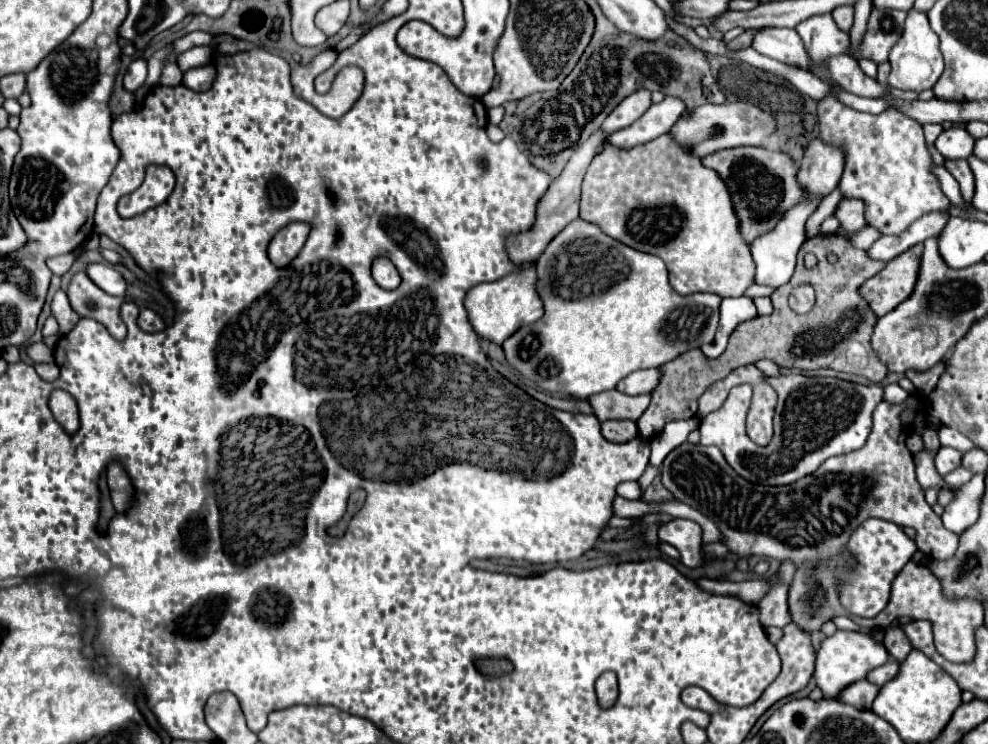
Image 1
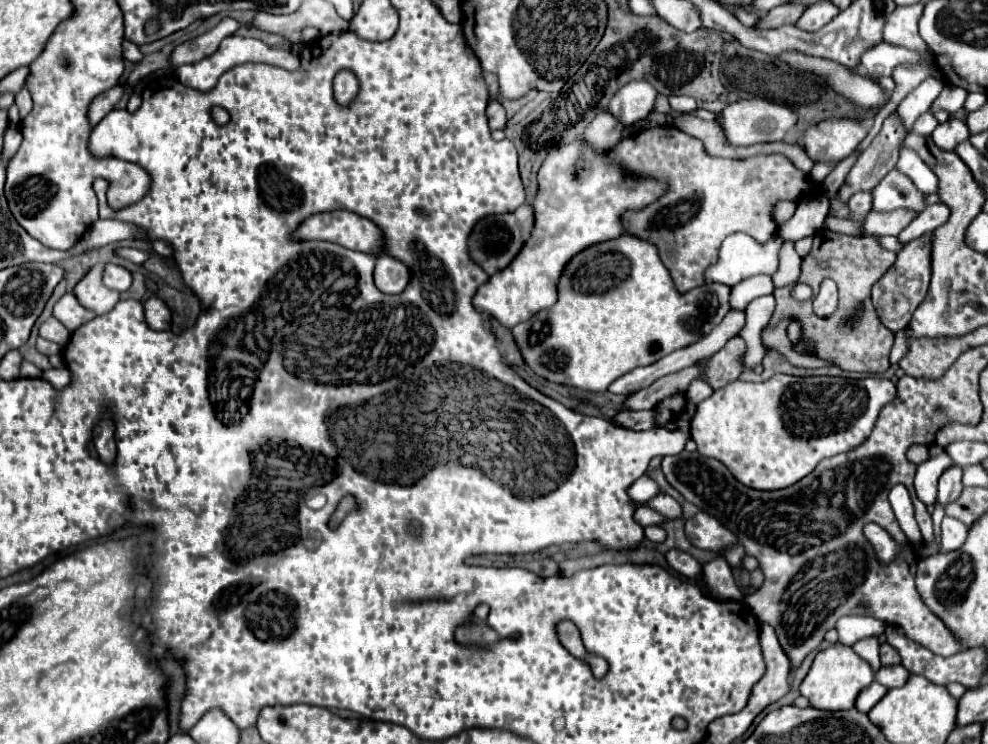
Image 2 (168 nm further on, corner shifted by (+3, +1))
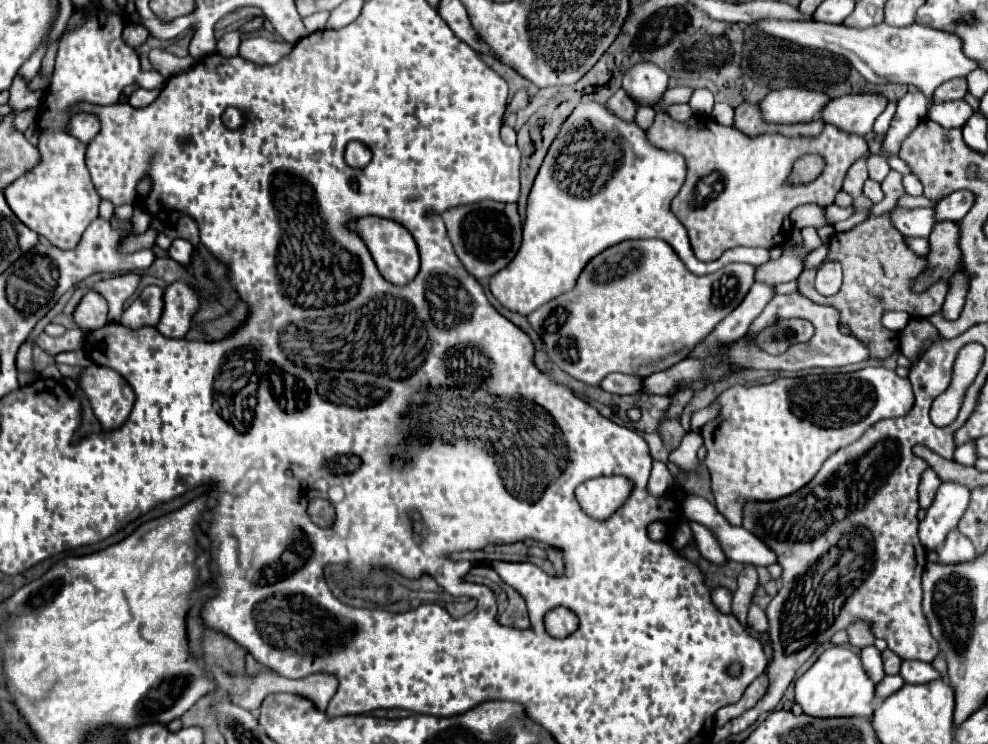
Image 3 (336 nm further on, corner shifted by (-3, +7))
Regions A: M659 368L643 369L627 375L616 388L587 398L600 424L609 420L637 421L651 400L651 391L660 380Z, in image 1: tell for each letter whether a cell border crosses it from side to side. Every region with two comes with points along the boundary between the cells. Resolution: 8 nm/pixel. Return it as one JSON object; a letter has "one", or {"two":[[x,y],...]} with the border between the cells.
{"A":{"two":[[614,388],[630,395],[650,394]]}}

